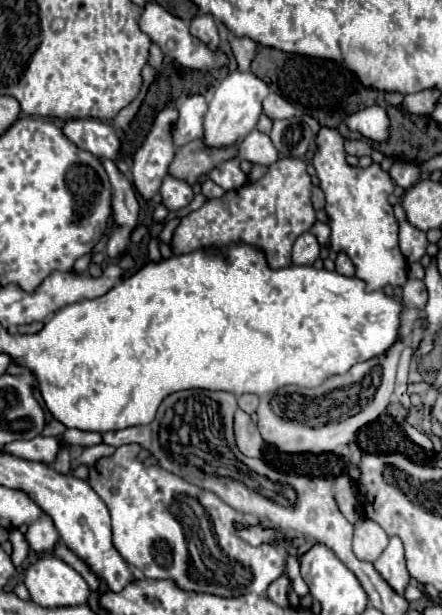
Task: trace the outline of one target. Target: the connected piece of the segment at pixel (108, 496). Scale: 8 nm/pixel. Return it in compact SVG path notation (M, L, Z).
M137 443L121 445L113 455L101 457L93 467L89 467L87 477L87 483L105 501L111 513L113 545L131 567L141 571L141 575L147 579L169 579L179 589L217 597L241 597L247 593L265 595L267 587L277 577L287 575L285 557L277 547L269 543L253 547L237 535L235 525L241 525L241 529L249 527L249 521L243 513L221 501L215 493L187 483L185 479L161 469L159 465L143 465L137 459L139 451L141 447Z

